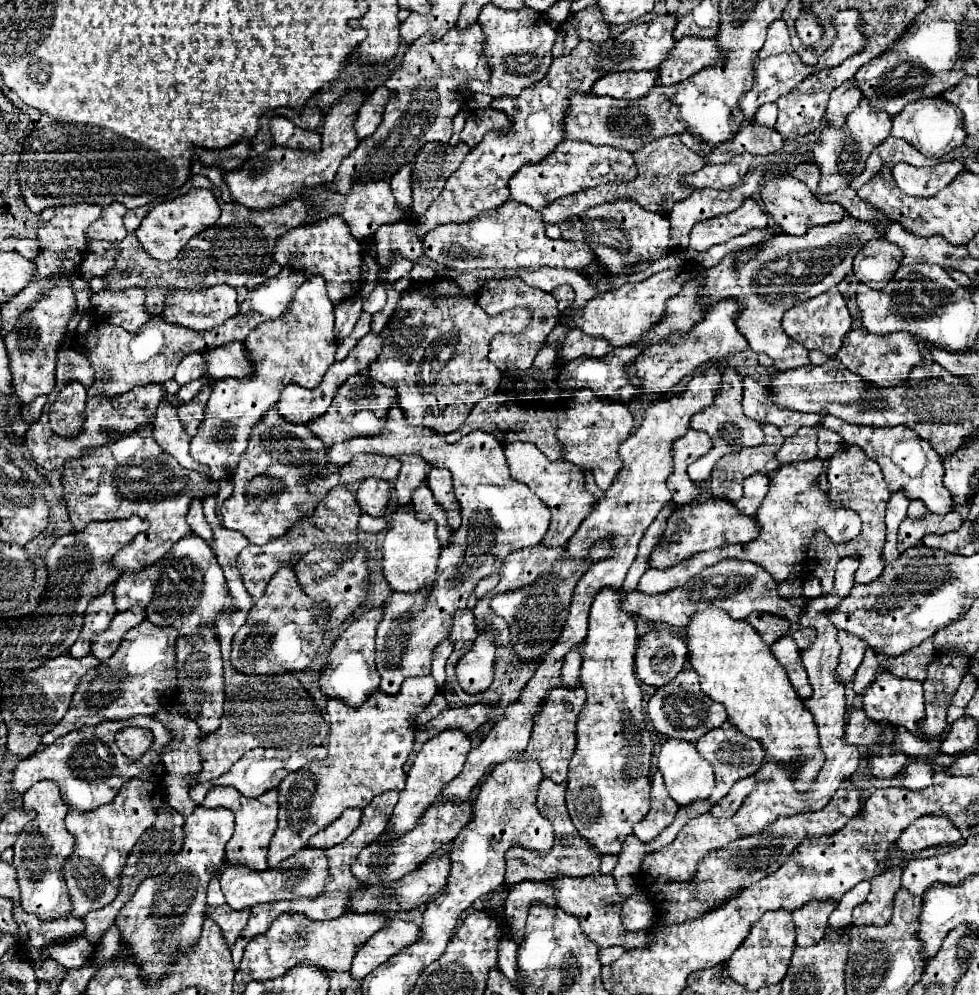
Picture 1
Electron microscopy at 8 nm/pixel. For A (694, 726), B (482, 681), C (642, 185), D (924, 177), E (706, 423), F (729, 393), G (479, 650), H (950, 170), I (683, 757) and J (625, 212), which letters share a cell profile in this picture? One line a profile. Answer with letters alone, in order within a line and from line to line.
A
B G
C
D H
E F
I
J

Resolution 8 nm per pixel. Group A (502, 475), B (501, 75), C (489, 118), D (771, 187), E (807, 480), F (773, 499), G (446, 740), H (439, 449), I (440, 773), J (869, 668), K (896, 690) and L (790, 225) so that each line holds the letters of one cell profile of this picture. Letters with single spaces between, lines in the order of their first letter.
A H
B
C
D L
E F
G I
J
K

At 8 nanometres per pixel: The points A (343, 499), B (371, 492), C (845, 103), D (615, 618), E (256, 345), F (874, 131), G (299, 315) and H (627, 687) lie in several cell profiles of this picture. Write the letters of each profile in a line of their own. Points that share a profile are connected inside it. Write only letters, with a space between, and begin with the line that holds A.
A
B
C
D H
E G
F

